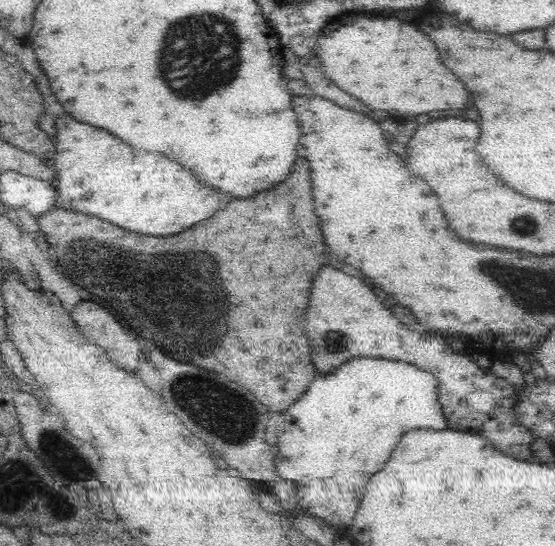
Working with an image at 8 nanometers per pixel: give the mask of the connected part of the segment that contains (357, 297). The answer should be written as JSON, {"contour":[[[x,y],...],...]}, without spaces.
{"contour":[[[324,265],[312,283],[310,305],[304,315],[304,323],[312,347],[312,361],[320,373],[330,373],[338,365],[356,357],[380,357],[414,363],[416,367],[430,371],[440,381],[440,403],[444,407],[443,411],[446,411],[450,429],[484,435],[508,457],[530,457],[528,445],[535,439],[530,430],[518,424],[512,415],[514,386],[508,380],[480,369],[466,355],[450,351],[450,343],[446,343],[442,335],[434,335],[426,329],[412,329],[400,323],[388,309],[384,309],[378,297],[360,279]]]}

